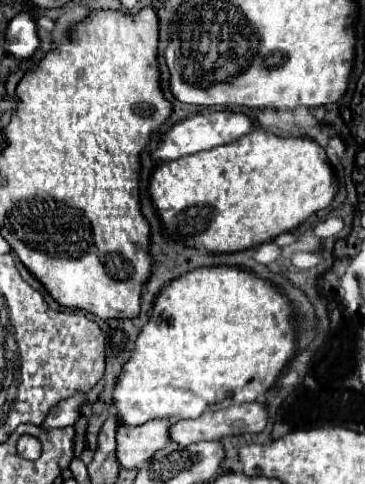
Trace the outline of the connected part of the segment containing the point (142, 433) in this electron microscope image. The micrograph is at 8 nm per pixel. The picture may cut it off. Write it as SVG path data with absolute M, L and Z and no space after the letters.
M156 418L142 426L120 426L116 434L116 454L124 468L136 468L148 462L158 450L170 444L170 418Z

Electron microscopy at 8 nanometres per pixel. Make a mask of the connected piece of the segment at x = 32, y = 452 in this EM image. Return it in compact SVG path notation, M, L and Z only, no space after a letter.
M22 436L20 444L18 444L18 450L20 450L20 454L24 458L36 460L40 456L40 442L36 438L32 438L32 436Z

